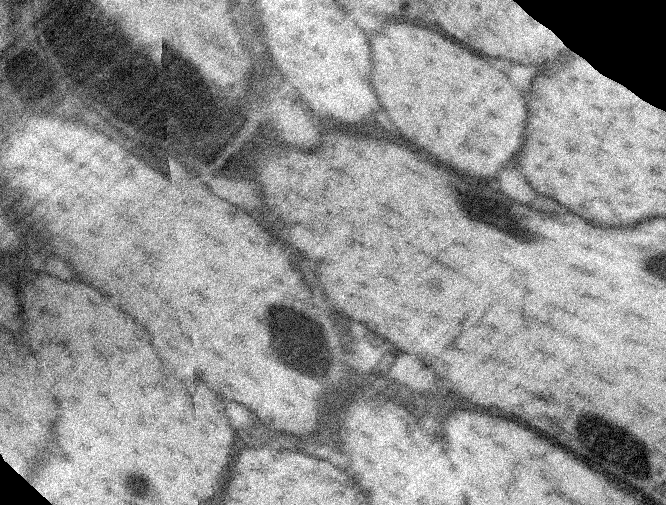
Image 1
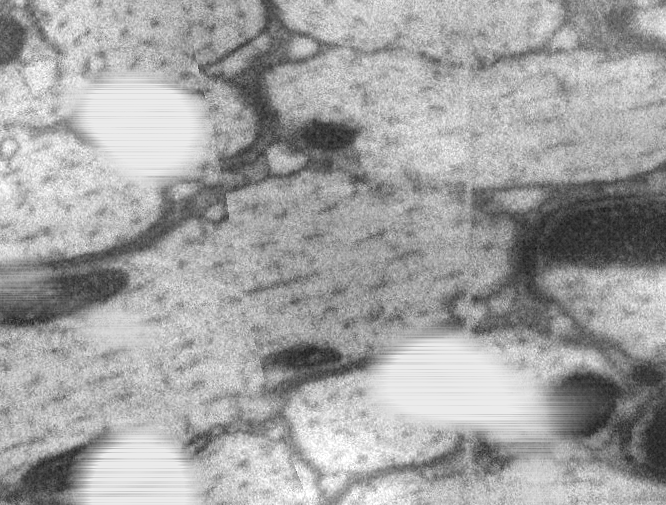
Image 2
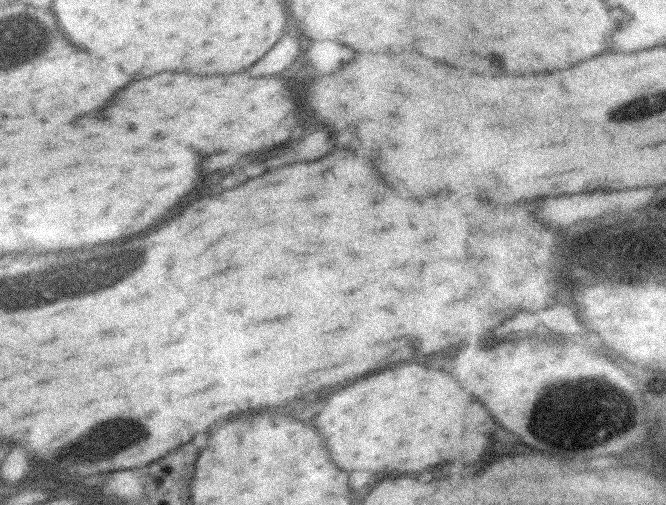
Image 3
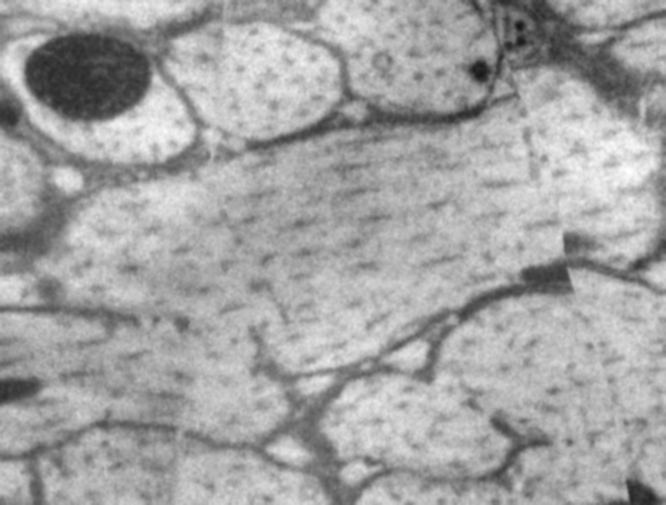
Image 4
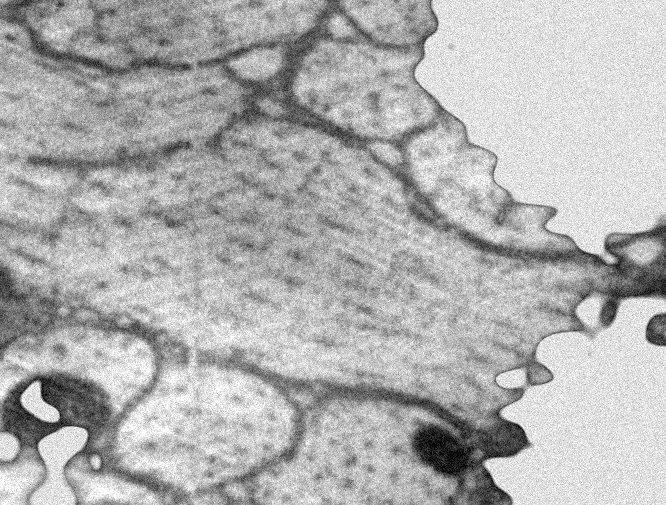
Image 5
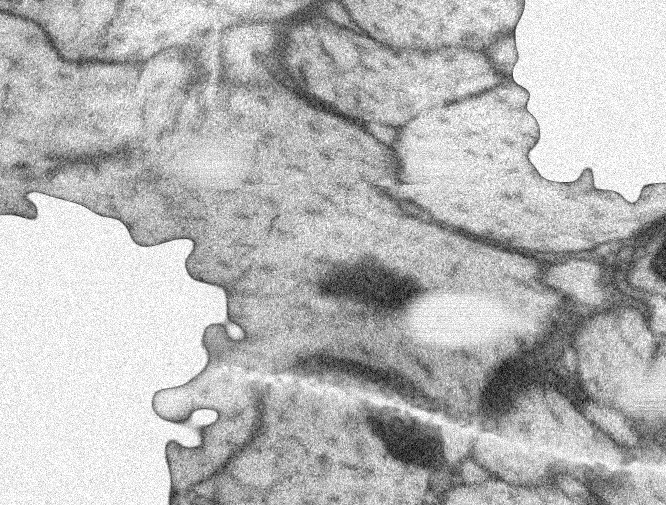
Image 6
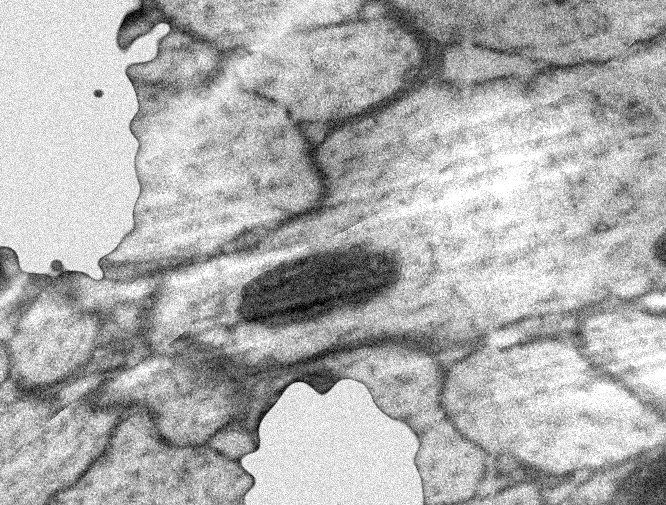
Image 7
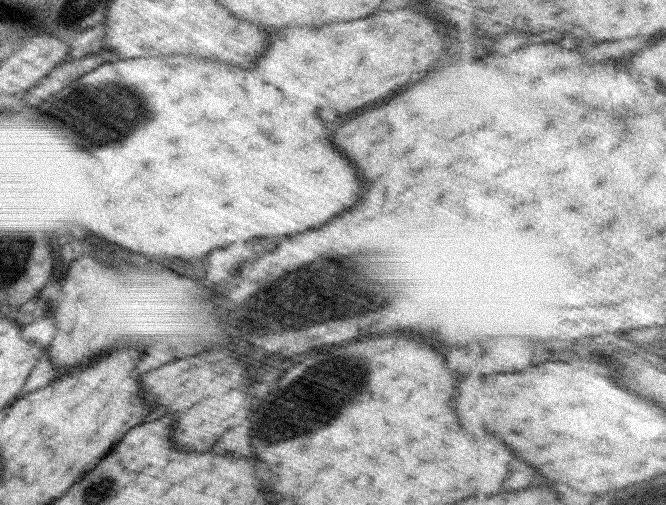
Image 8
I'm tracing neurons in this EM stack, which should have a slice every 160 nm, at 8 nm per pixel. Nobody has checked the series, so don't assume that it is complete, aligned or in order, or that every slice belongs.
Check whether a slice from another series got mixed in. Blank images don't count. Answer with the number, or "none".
none

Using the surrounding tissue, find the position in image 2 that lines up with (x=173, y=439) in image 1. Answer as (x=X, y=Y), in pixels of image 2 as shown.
(x=330, y=4)

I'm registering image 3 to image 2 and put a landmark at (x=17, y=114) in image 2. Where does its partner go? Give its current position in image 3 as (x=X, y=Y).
(x=12, y=113)

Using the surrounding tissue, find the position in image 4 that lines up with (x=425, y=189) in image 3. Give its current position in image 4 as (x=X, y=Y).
(x=240, y=324)

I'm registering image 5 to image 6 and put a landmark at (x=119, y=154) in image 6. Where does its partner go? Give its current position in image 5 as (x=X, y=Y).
(x=102, y=143)

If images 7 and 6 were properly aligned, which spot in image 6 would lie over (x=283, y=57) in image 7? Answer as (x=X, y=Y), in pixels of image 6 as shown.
(x=395, y=64)

